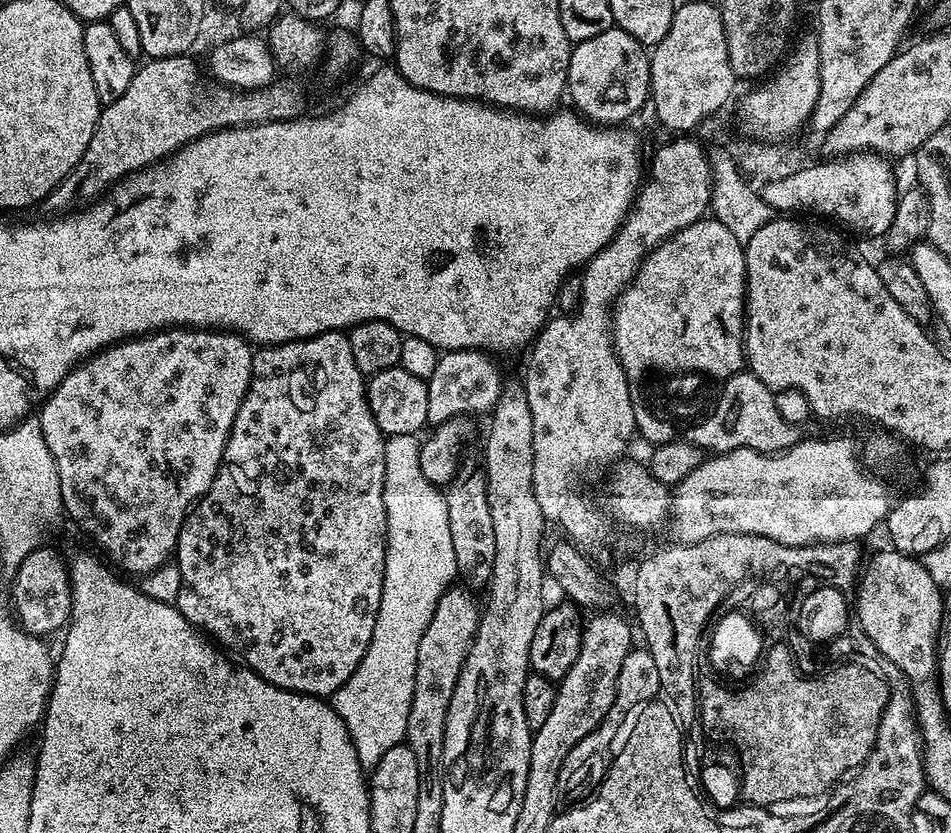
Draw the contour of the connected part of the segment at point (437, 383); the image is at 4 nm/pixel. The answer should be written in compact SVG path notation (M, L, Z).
M463 348L457 352L444 352L438 366L434 366L434 374L430 374L426 410L428 424L439 426L447 420L465 417L466 412L491 413L504 393L506 381L495 364L493 357L483 350Z

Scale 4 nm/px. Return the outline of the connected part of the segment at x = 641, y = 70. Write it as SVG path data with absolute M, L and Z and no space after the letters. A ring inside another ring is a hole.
M613 27L594 38L586 38L586 42L575 45L572 49L570 66L568 67L567 99L572 99L571 107L583 119L596 126L620 126L639 110L645 107L650 96L650 56L645 45L638 43L626 30Z

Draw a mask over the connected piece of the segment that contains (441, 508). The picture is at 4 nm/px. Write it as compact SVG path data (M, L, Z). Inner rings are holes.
M447 499L428 500L428 512L416 512L416 520L412 520L412 524L416 524L416 528L412 529L412 532L416 532L416 536L404 536L404 548L400 548L400 564L392 564L392 568L384 568L382 582L384 604L388 604L388 608L396 604L396 612L384 612L384 608L378 606L374 634L362 662L356 667L354 674L350 674L348 681L330 697L332 707L336 709L350 734L352 745L358 754L358 762L365 770L375 768L382 754L386 754L386 750L405 743L410 718L410 702L414 698L418 642L422 642L422 634L426 634L426 626L430 626L432 609L443 594L440 588L436 588L436 584L444 584L444 580L449 580L448 572L453 572L452 560L448 560L450 518ZM408 572L412 572L412 584L416 584L416 588L408 588ZM420 572L424 572L424 580L416 580Z

